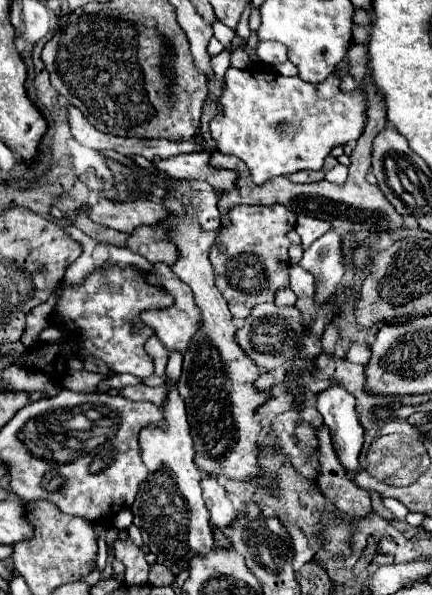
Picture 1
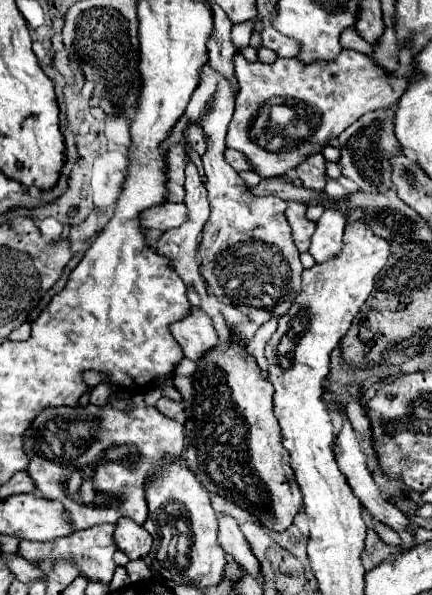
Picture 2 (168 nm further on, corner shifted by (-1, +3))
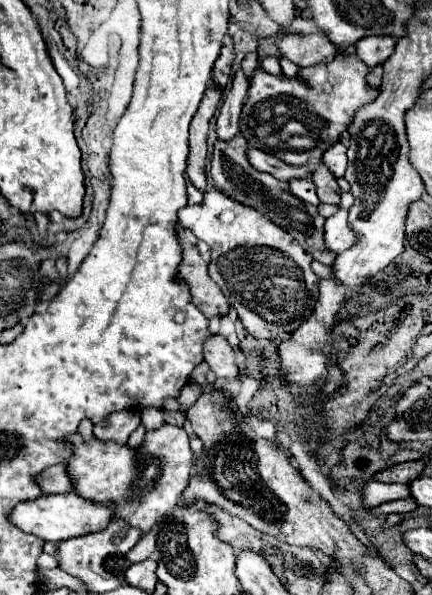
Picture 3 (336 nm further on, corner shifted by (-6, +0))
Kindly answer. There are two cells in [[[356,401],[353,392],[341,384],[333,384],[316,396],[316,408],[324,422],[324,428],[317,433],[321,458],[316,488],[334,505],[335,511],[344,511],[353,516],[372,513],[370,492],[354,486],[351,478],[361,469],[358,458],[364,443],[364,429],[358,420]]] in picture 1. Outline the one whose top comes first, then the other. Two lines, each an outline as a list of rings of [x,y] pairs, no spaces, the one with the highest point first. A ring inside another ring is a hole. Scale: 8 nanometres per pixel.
[[[333,384],[316,396],[316,408],[323,416],[324,426],[329,428],[334,451],[350,477],[356,475],[361,469],[358,458],[364,443],[364,429],[358,420],[356,401],[353,392],[341,384]]]
[[[324,426],[318,436],[321,452],[320,471],[316,488],[334,505],[335,511],[344,511],[353,516],[368,515],[371,512],[370,492],[357,488],[334,451],[329,428]]]

